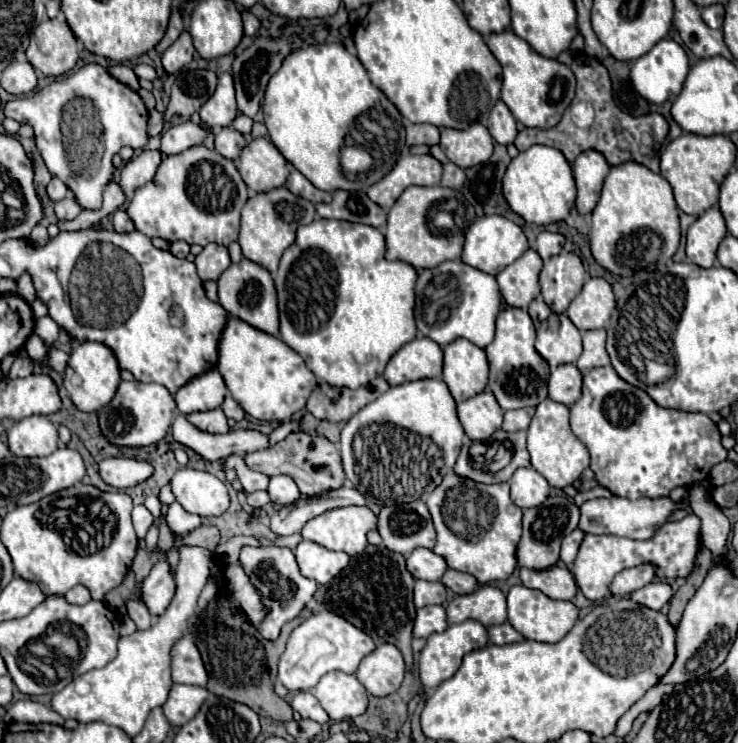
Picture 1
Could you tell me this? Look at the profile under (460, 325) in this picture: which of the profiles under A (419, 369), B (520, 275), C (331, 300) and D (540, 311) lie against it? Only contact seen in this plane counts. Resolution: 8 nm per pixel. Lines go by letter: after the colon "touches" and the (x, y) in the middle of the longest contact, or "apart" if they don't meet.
A: touches (430, 339)
B: touches (501, 298)
C: touches (415, 302)
D: apart

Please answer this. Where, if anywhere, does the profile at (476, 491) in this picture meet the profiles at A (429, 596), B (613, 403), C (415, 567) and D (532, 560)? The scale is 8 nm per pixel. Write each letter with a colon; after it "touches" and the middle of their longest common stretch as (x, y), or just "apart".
A: apart
B: apart
C: touches (441, 556)
D: touches (518, 540)

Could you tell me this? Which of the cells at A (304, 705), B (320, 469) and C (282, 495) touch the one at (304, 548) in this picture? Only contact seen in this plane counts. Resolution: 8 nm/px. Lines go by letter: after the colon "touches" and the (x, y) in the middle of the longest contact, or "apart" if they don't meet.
A: apart
B: apart
C: apart

